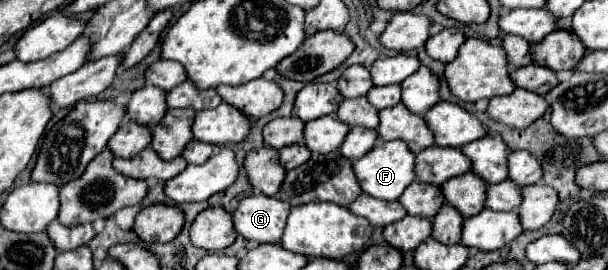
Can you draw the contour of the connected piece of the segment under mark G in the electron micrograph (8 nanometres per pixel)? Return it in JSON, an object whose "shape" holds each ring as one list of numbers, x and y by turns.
{"shape":[[255,193,243,197,233,213,233,223,239,235,257,243,279,243,291,205,277,197]]}

